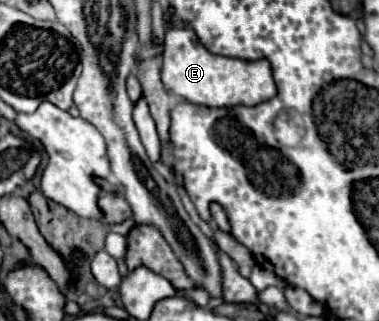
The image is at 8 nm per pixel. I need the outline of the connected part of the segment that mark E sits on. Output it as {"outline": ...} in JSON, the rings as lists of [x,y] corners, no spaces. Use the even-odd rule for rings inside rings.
{"outline":[[[175,27],[165,35],[165,51],[163,51],[163,85],[165,89],[177,93],[189,103],[207,105],[207,107],[235,107],[235,105],[259,105],[277,95],[277,87],[273,81],[271,65],[267,59],[245,61],[235,57],[215,55],[199,43],[193,29]]]}

